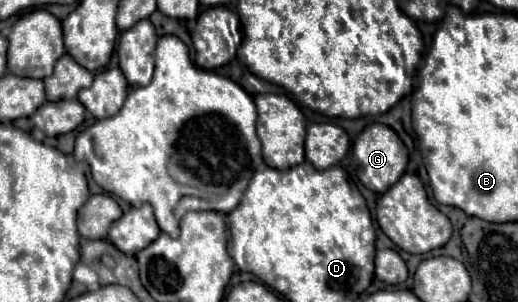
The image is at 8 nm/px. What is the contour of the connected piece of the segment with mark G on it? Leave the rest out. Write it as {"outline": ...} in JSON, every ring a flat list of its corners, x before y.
{"outline":[[370,124,362,130,352,146,352,164,360,182,372,192,386,192,406,170,408,150,398,138,398,134,386,124]]}

